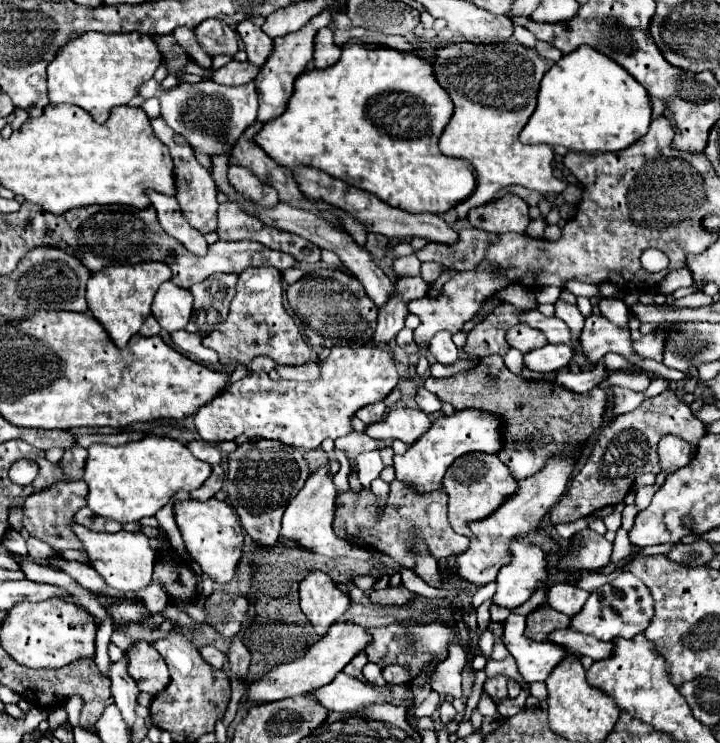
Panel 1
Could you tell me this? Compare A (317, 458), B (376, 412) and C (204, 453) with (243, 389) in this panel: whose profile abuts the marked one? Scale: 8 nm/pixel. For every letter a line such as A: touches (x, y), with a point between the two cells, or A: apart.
A: touches (310, 448)
B: touches (367, 405)
C: touches (208, 442)

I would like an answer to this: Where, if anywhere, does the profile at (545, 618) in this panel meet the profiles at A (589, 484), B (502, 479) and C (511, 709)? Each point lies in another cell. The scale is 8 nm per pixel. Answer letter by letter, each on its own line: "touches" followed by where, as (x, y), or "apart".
A: apart
B: apart
C: apart

